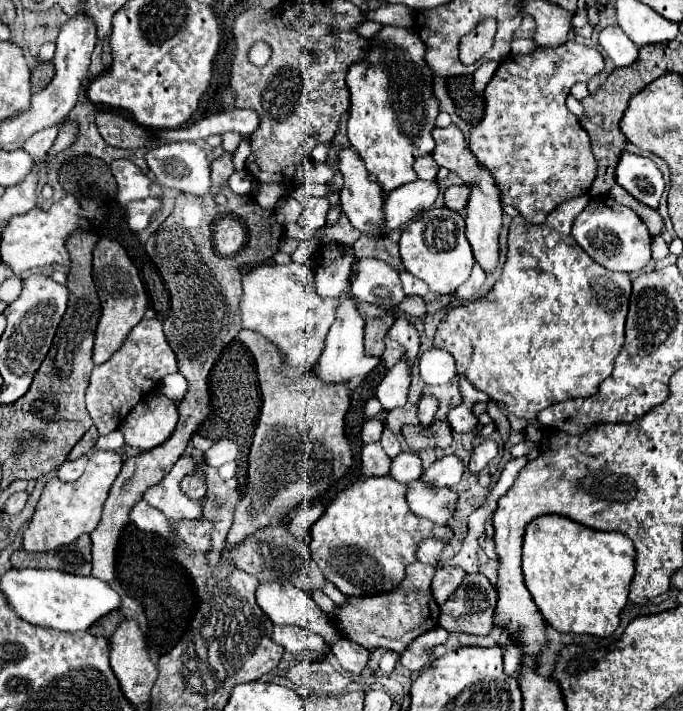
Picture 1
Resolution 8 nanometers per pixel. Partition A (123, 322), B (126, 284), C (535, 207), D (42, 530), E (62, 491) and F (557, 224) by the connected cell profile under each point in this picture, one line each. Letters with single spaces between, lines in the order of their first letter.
A B
C
D E
F

